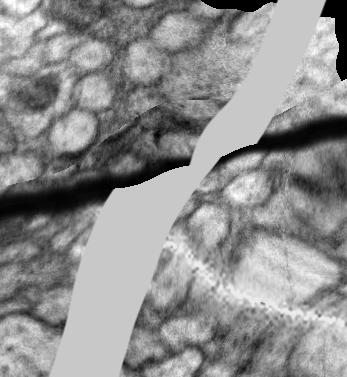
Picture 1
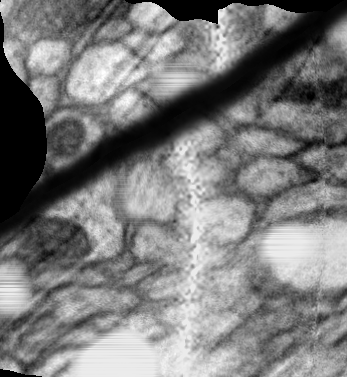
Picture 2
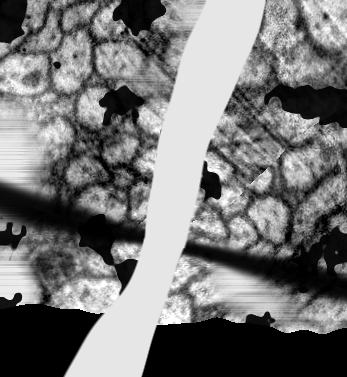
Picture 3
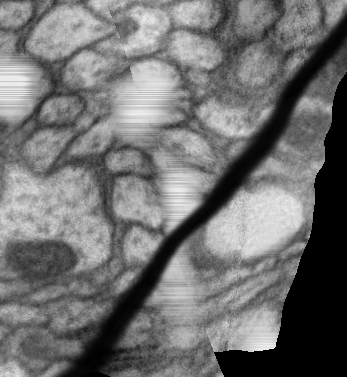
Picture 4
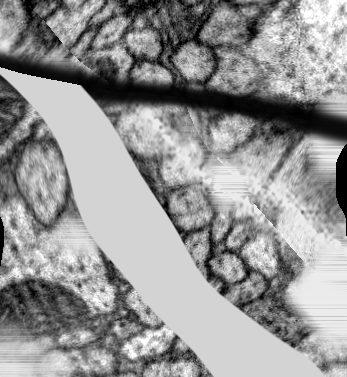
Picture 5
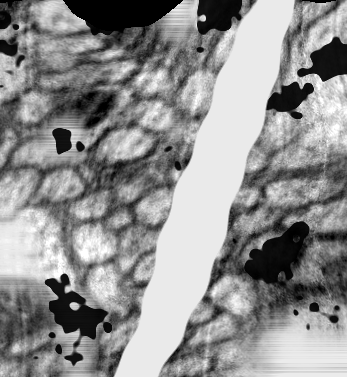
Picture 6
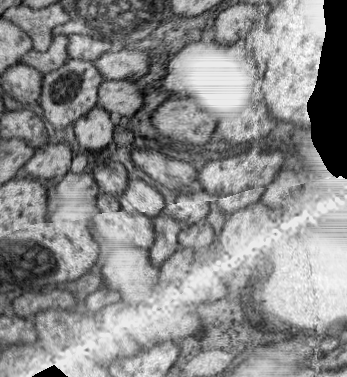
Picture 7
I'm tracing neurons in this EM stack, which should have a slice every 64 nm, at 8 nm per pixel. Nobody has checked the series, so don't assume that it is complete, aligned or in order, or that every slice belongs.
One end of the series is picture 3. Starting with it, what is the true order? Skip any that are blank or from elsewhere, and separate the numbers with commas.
3, 4, 2, 7, 1, 6, 5

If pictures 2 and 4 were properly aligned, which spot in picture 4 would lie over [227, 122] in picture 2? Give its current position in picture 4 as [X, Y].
[218, 141]

